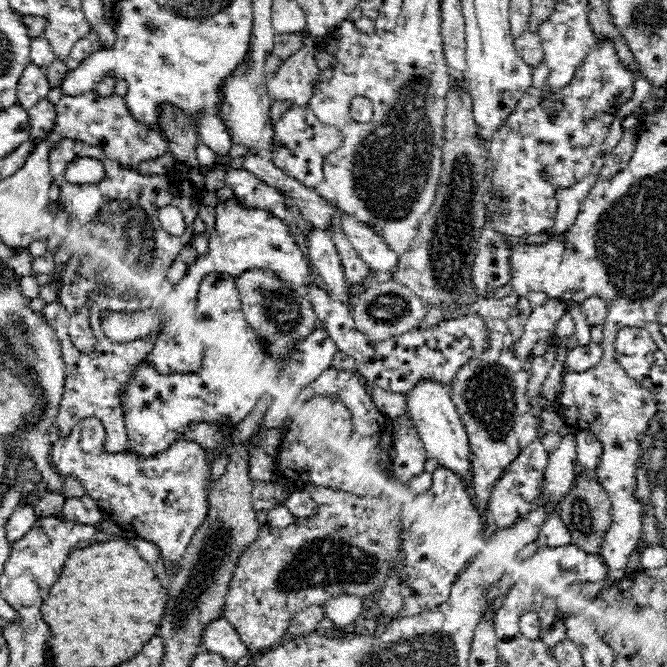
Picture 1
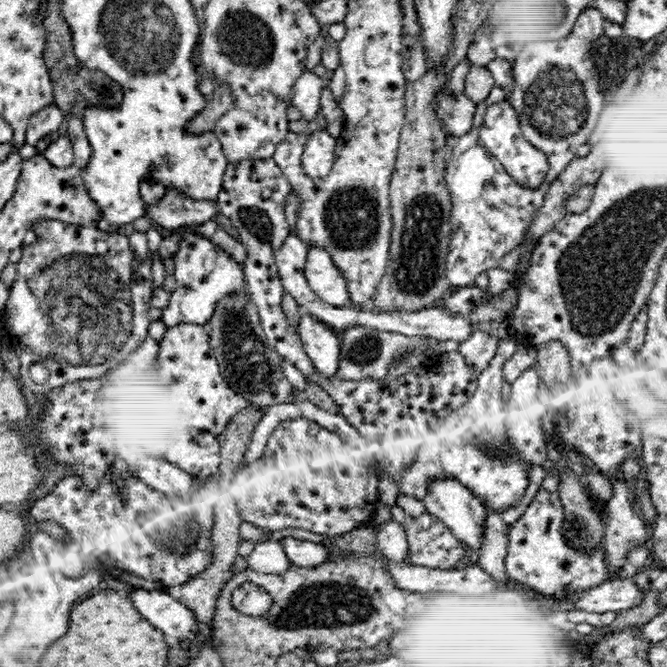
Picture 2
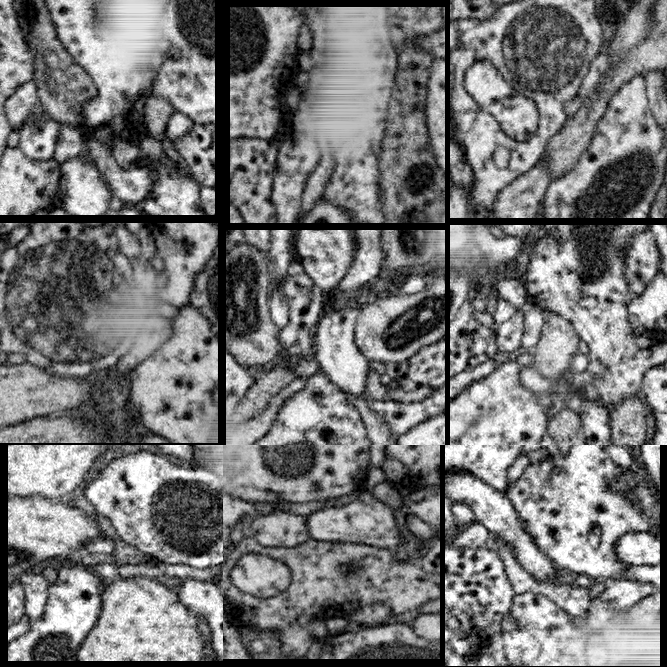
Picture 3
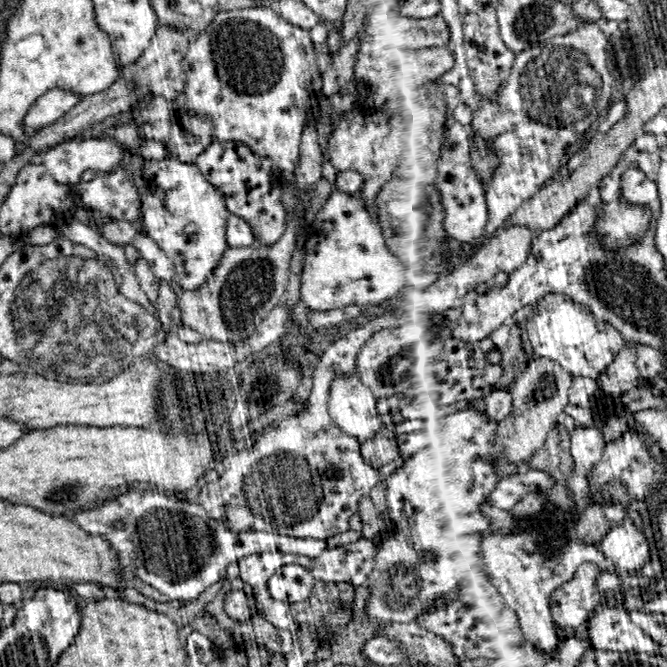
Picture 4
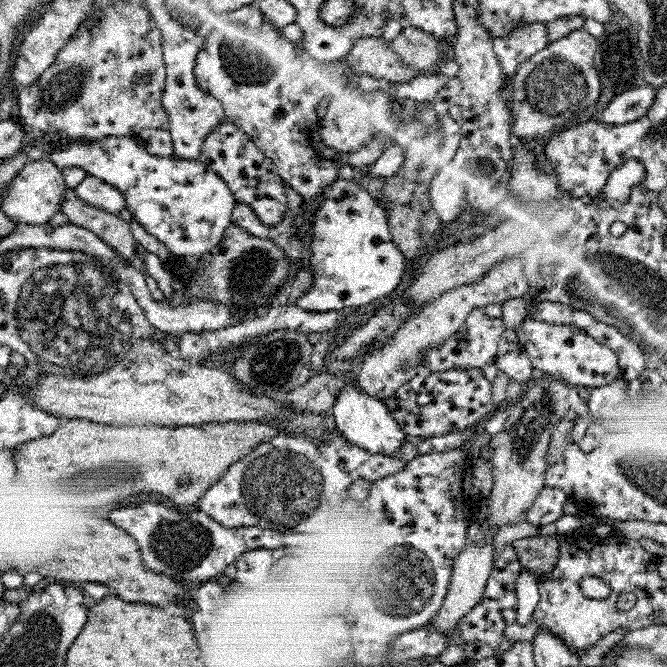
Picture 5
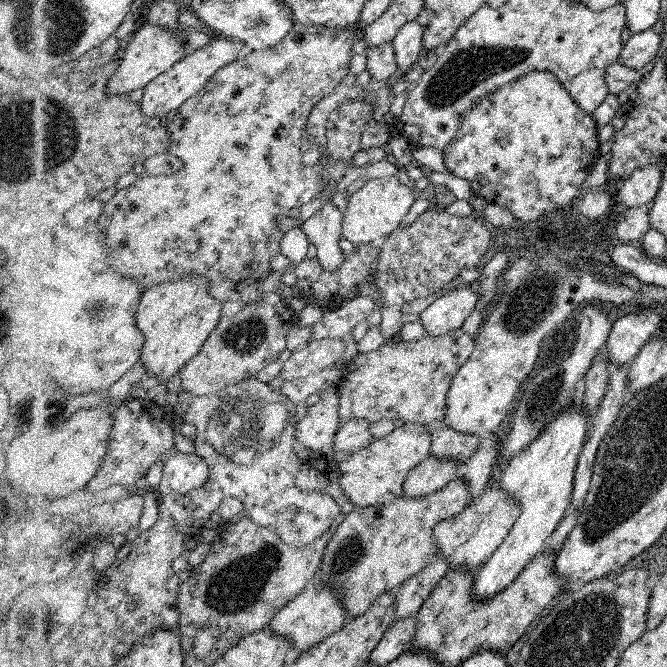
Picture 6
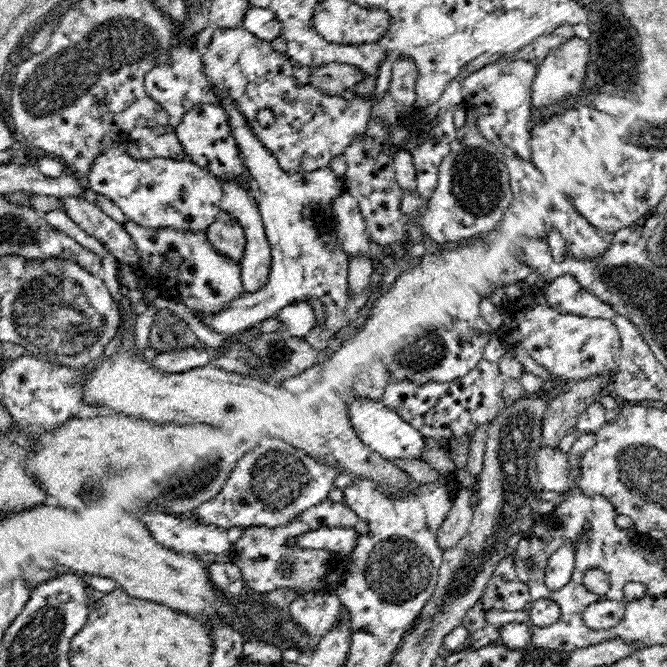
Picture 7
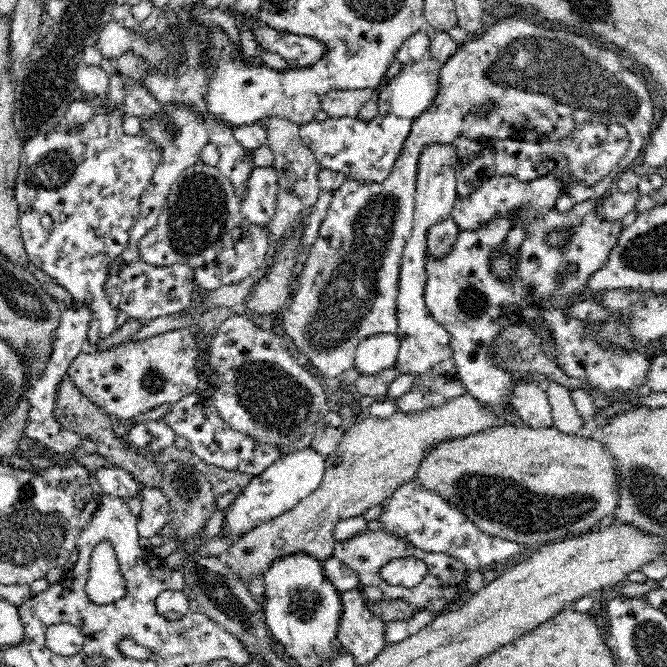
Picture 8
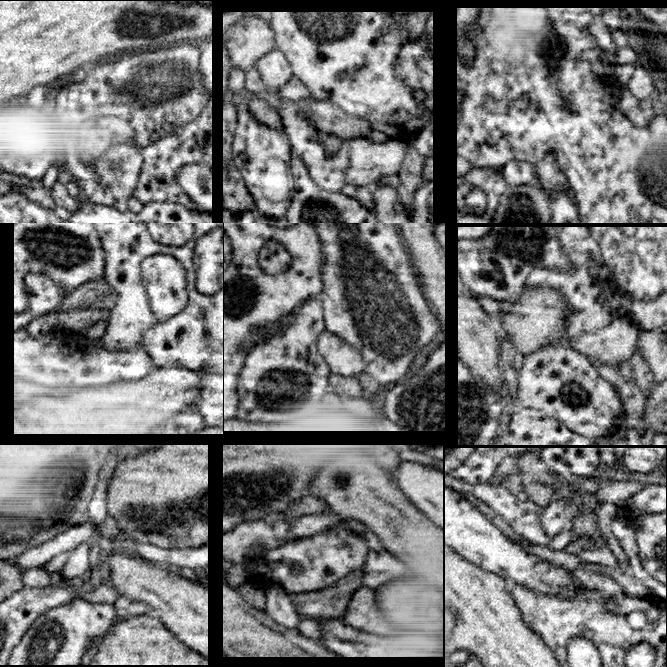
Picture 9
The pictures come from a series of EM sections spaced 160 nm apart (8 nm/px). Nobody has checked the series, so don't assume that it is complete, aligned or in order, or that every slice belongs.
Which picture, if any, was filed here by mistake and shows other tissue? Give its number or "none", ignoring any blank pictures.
6

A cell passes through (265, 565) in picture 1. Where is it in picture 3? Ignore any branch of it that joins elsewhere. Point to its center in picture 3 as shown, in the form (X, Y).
(331, 581)

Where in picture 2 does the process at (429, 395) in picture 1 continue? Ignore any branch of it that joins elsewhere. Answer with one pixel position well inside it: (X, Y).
(456, 507)

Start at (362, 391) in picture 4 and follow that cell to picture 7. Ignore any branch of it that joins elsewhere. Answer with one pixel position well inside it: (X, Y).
(387, 433)

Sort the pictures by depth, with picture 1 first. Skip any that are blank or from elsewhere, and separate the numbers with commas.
1, 2, 3, 4, 5, 7, 8, 9

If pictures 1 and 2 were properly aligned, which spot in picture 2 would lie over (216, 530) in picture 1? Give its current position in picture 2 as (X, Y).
(204, 578)

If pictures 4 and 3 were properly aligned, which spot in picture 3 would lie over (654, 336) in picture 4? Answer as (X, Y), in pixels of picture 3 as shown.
(656, 293)

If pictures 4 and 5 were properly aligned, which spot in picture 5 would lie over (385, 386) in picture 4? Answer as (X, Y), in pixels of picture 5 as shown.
(388, 383)

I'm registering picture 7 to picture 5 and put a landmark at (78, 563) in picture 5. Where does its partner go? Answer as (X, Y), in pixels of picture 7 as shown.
(77, 555)

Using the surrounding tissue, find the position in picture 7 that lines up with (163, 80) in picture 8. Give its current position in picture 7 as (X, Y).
(497, 46)

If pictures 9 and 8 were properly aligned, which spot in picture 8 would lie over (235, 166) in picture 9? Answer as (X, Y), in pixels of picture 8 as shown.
(468, 146)

